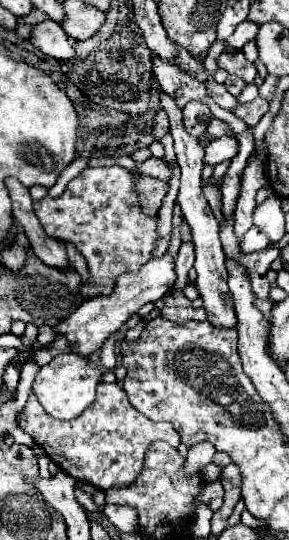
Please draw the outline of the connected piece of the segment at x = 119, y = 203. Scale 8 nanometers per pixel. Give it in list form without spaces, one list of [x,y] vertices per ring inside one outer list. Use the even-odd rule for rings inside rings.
[[[88,167],[76,179],[72,179],[64,193],[58,199],[44,197],[34,203],[34,211],[44,227],[44,231],[56,239],[72,241],[80,253],[84,255],[90,269],[90,283],[82,285],[84,297],[92,295],[108,295],[118,279],[118,275],[128,271],[138,271],[156,249],[156,243],[162,239],[158,233],[158,215],[146,215],[138,201],[138,191],[134,183],[134,175],[124,167]]]

